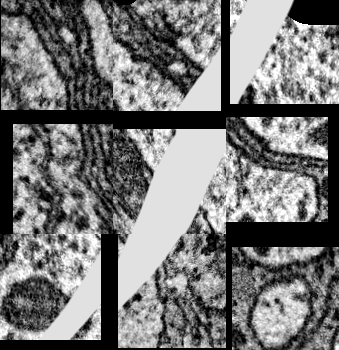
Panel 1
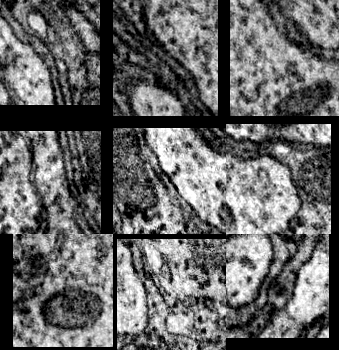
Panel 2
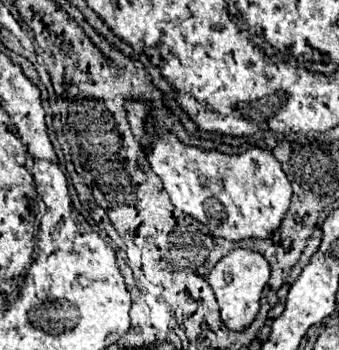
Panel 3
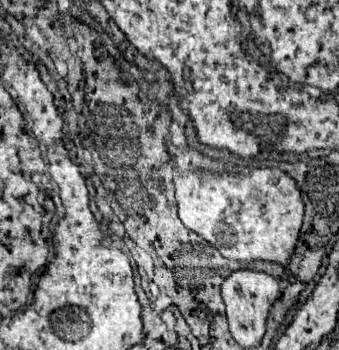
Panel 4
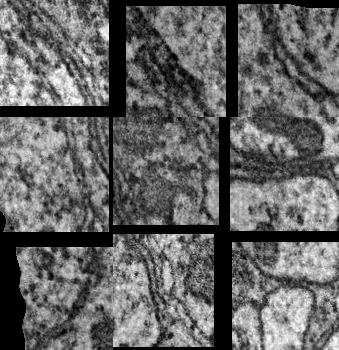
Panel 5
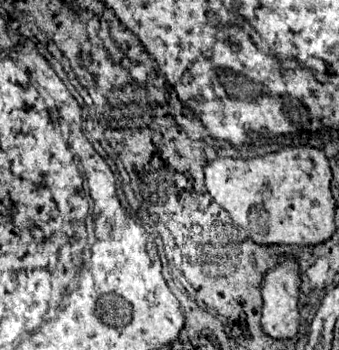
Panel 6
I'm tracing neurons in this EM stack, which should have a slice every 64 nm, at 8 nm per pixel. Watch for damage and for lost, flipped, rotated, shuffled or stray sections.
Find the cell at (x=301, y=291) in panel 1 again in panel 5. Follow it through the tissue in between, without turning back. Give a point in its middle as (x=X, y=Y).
(x=286, y=317)

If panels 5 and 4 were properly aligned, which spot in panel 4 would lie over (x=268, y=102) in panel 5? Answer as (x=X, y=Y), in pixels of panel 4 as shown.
(x=224, y=92)

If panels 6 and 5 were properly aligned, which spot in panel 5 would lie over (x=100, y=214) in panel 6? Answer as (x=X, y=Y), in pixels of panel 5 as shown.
(x=101, y=227)

